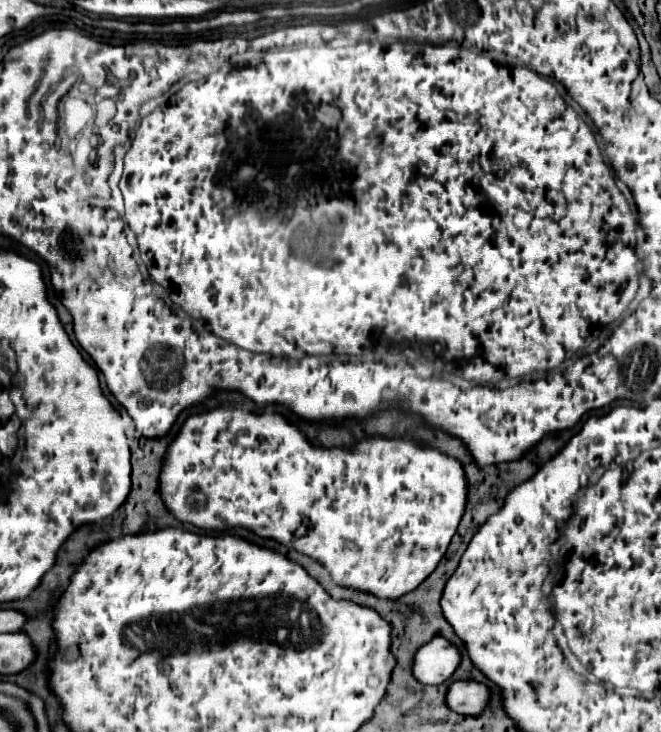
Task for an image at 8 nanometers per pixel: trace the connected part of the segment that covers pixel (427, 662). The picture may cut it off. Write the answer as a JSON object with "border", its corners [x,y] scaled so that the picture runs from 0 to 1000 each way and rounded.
{"border":[[[669,869],[654,872],[626,893],[623,921],[641,937],[675,932],[696,904],[696,891]]]}

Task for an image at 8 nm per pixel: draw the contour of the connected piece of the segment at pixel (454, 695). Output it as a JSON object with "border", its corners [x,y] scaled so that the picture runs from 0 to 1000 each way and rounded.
{"border":[[[699,929],[699,932],[684,932],[675,945],[675,964],[690,973],[690,975],[705,975],[705,978],[720,978],[732,964],[738,962],[741,945],[732,934],[714,932],[714,929]]]}

